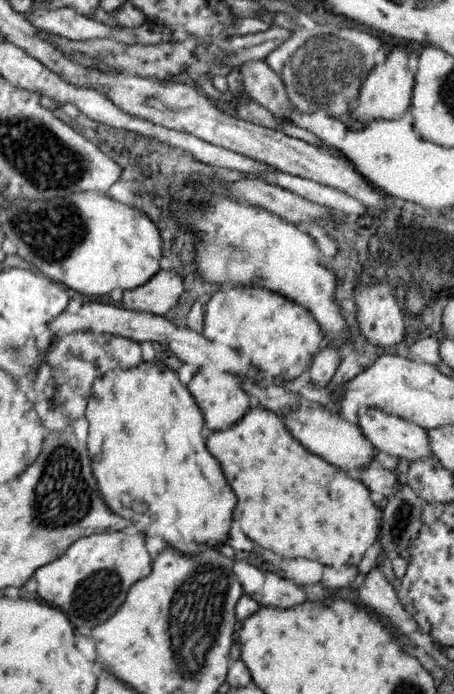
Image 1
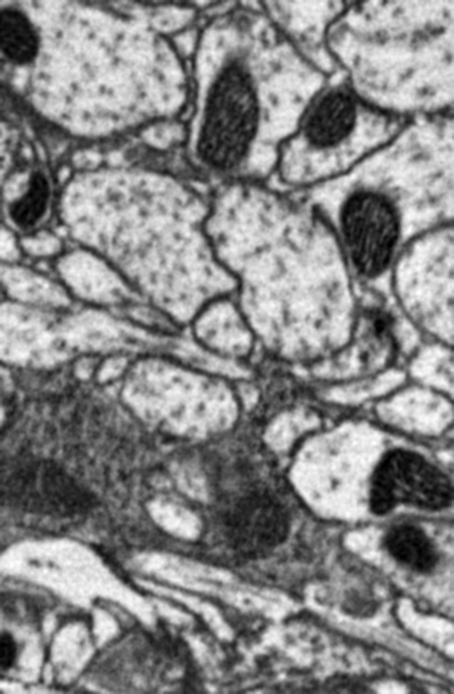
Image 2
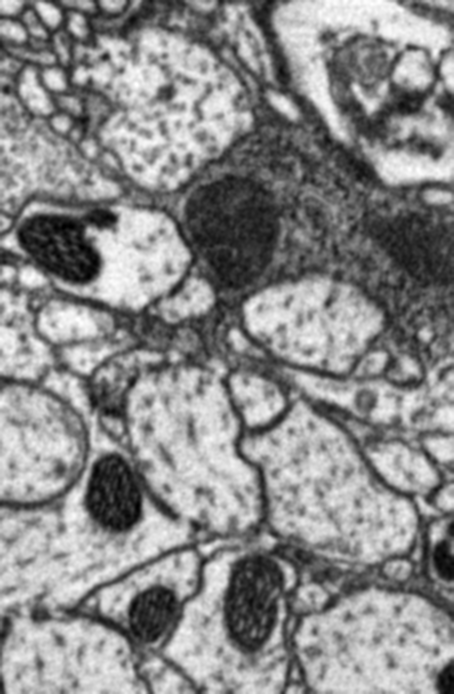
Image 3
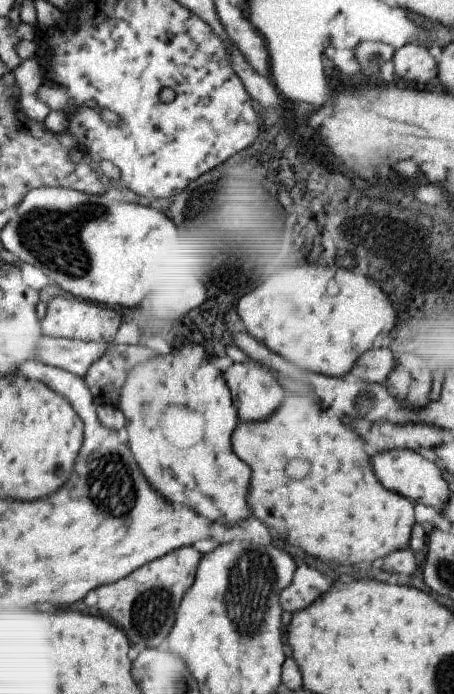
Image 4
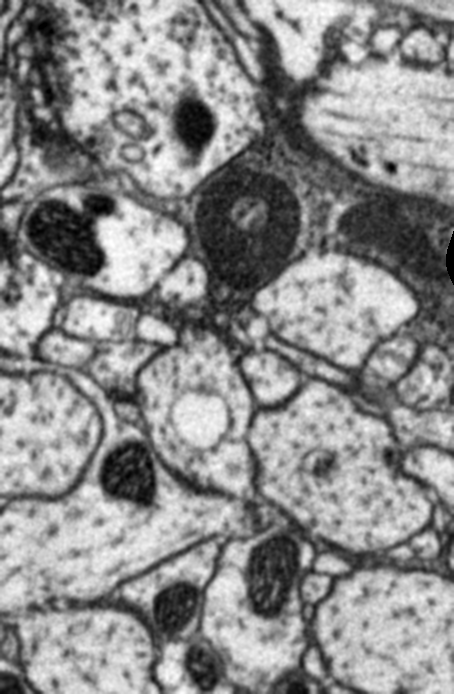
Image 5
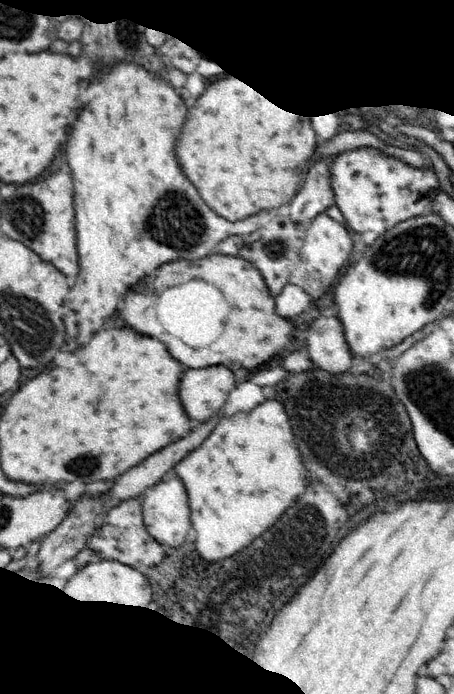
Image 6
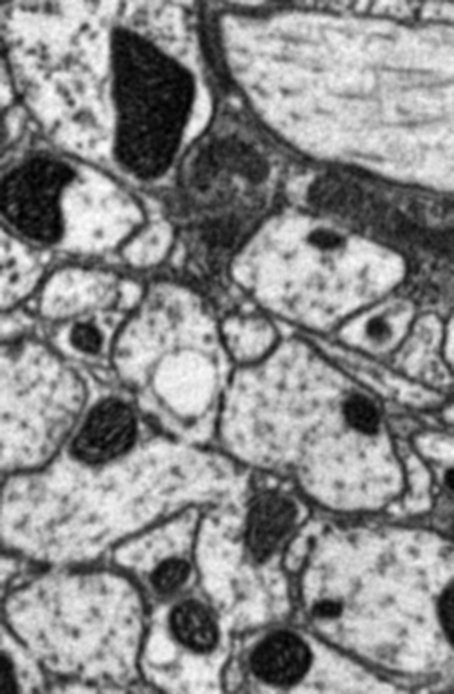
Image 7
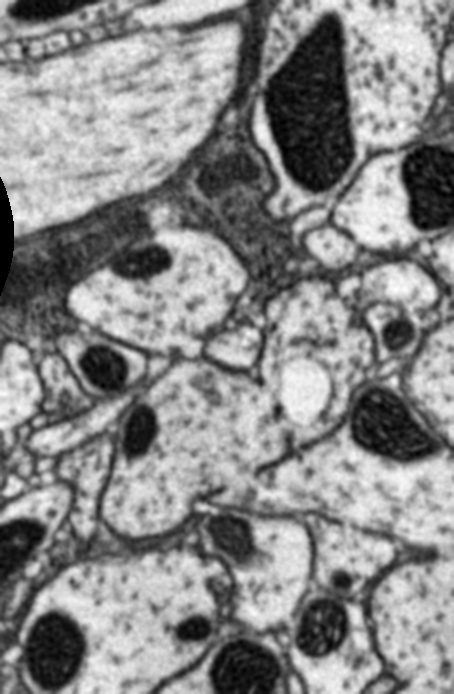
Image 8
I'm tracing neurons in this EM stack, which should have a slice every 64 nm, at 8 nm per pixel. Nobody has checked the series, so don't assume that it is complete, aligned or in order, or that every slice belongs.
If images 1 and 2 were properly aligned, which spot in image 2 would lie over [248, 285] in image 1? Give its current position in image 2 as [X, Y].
[198, 437]

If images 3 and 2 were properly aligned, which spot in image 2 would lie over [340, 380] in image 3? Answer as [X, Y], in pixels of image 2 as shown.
[143, 354]

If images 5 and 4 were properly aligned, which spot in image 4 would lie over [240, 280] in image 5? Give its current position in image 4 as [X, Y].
[224, 285]

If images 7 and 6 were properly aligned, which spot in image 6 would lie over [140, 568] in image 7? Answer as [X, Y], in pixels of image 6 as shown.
[48, 193]

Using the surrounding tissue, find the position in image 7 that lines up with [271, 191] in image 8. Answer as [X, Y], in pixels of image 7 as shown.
[190, 180]

